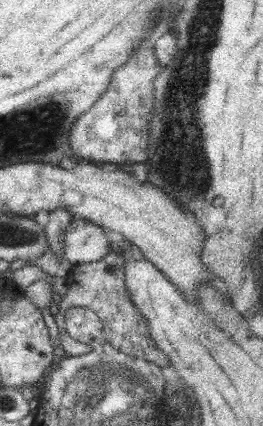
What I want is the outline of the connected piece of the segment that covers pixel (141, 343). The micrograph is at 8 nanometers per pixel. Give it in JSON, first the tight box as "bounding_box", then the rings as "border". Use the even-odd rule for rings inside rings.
{"bounding_box":[55,253,169,369],"border":[[[118,253],[106,254],[100,261],[85,264],[73,264],[70,275],[67,278],[68,291],[60,303],[59,311],[55,313],[55,320],[61,335],[61,346],[67,356],[82,356],[91,351],[84,343],[76,341],[67,333],[66,312],[70,308],[84,307],[91,309],[103,323],[106,342],[125,355],[143,358],[149,363],[158,365],[162,369],[168,369],[169,360],[164,352],[152,342],[148,334],[148,323],[140,311],[136,309],[132,297],[126,287],[126,275],[124,269],[124,256]]]}

